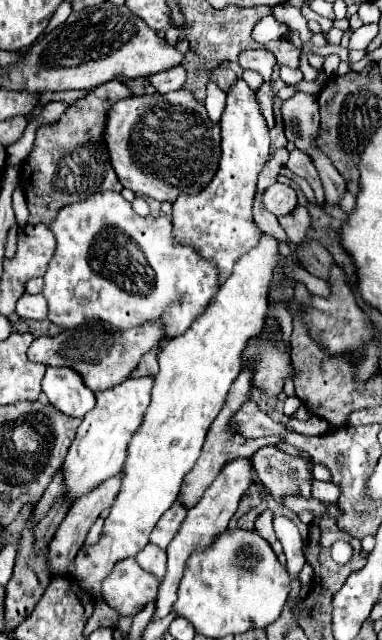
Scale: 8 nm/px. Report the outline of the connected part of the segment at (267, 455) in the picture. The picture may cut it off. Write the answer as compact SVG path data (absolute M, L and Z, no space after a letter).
M264 446L252 454L252 466L274 500L280 502L280 494L310 496L312 472L302 458L288 456L276 446Z

